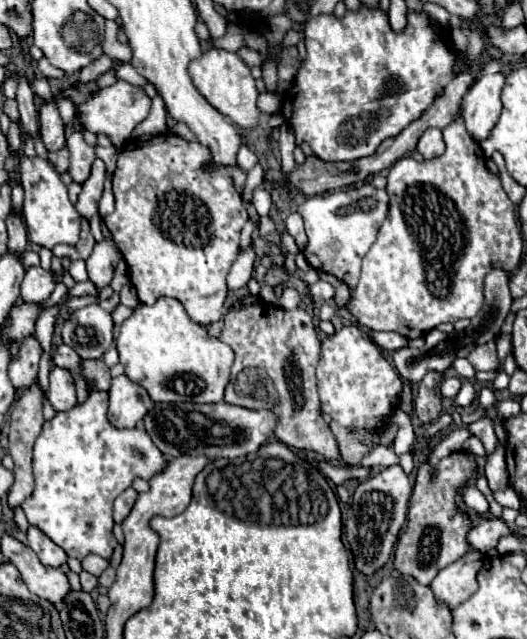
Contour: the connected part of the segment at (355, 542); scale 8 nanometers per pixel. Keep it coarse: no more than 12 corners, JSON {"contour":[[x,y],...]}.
{"contour":[[399,465],[357,485],[345,521],[355,569],[389,561],[413,485]]}

